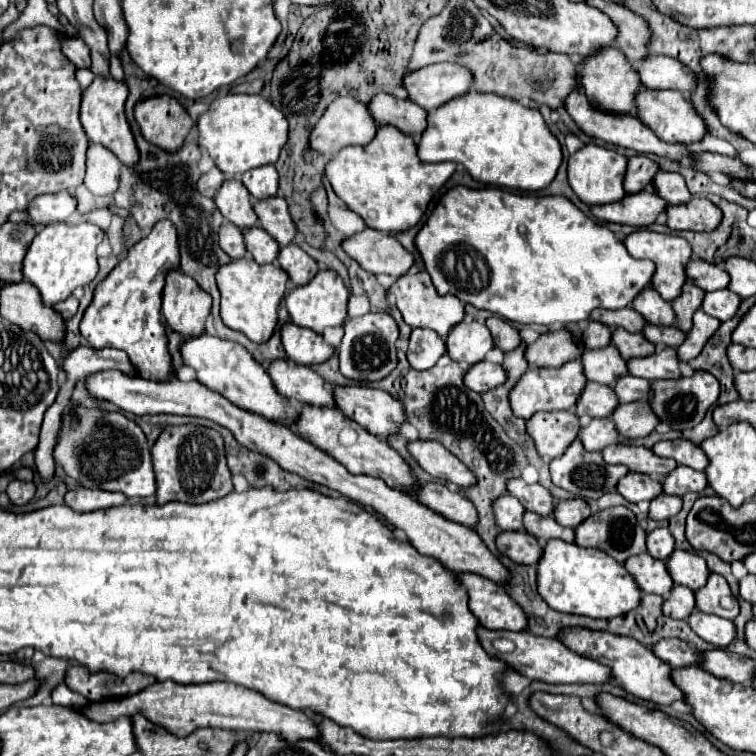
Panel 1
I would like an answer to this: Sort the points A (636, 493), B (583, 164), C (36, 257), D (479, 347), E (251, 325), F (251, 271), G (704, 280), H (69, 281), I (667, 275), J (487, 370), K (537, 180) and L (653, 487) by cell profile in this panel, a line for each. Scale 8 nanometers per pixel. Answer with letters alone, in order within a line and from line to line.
A L
B
C H
D
E F
G
I
J
K

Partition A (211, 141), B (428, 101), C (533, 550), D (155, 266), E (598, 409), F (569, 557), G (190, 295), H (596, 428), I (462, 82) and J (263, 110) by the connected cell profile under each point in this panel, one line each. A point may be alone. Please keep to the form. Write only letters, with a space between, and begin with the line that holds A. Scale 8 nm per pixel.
A J
B I
C
D
E
F
G
H

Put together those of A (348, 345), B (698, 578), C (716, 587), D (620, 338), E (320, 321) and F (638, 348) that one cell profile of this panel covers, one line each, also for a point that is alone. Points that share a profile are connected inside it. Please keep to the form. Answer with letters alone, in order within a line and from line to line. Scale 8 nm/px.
A
B
C
D F
E

